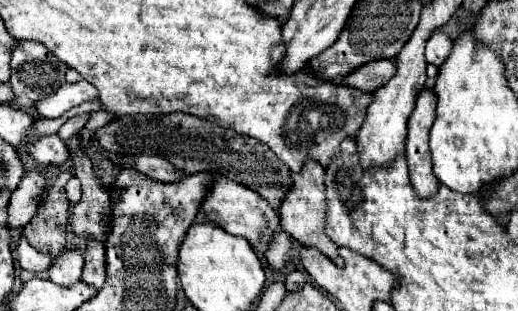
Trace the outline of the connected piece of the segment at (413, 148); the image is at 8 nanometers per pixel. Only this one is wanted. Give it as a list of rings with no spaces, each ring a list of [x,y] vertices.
[[[425,87],[415,101],[415,109],[407,123],[407,143],[405,143],[405,157],[409,165],[409,177],[413,189],[421,197],[429,197],[437,191],[437,177],[433,173],[433,161],[429,151],[429,131],[435,121],[435,103],[437,95],[433,89]]]

